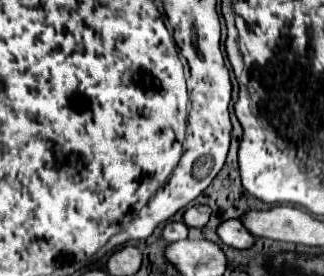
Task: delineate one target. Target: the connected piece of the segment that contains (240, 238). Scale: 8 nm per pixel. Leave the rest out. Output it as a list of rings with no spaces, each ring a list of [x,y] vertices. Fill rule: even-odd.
[[[227,220],[223,222],[219,228],[217,228],[217,234],[219,238],[227,244],[227,246],[233,246],[233,248],[239,248],[239,250],[247,250],[251,246],[255,246],[257,242],[257,236],[253,236],[241,220]]]

